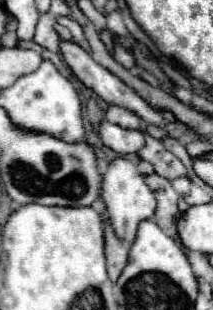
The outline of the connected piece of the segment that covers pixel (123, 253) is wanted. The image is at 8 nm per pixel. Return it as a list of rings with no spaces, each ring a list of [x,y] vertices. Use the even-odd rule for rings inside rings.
[[[107,223],[105,229],[105,257],[107,257],[107,273],[113,283],[117,283],[123,267],[127,265],[129,259],[129,243],[121,241],[115,237],[111,225]]]

